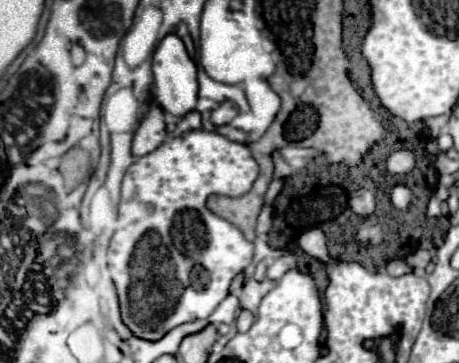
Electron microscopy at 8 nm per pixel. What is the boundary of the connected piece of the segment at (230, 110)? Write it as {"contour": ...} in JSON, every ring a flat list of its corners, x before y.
{"contour":[[223,101,215,111,211,111,211,123,217,127,227,125,237,113,239,113,239,109,235,107,233,101]]}

